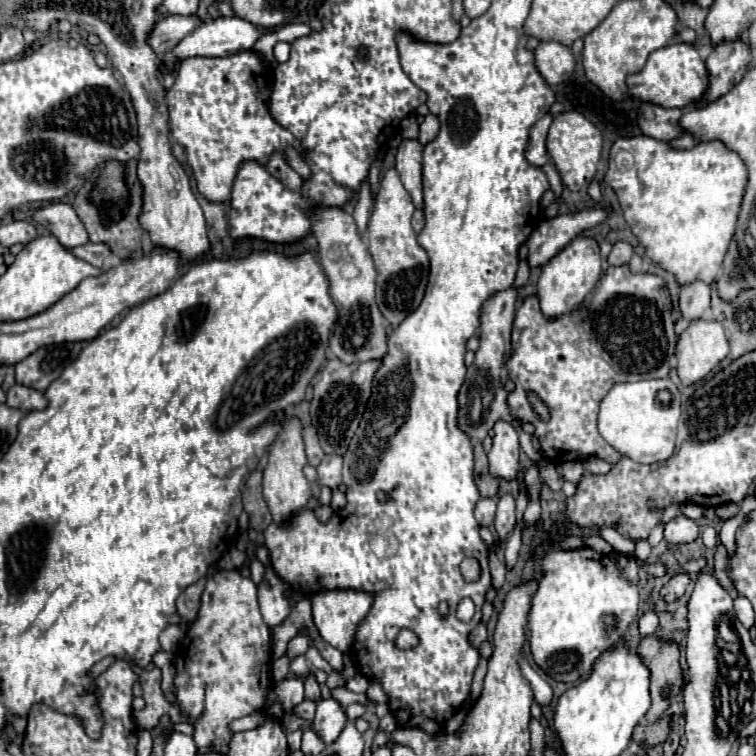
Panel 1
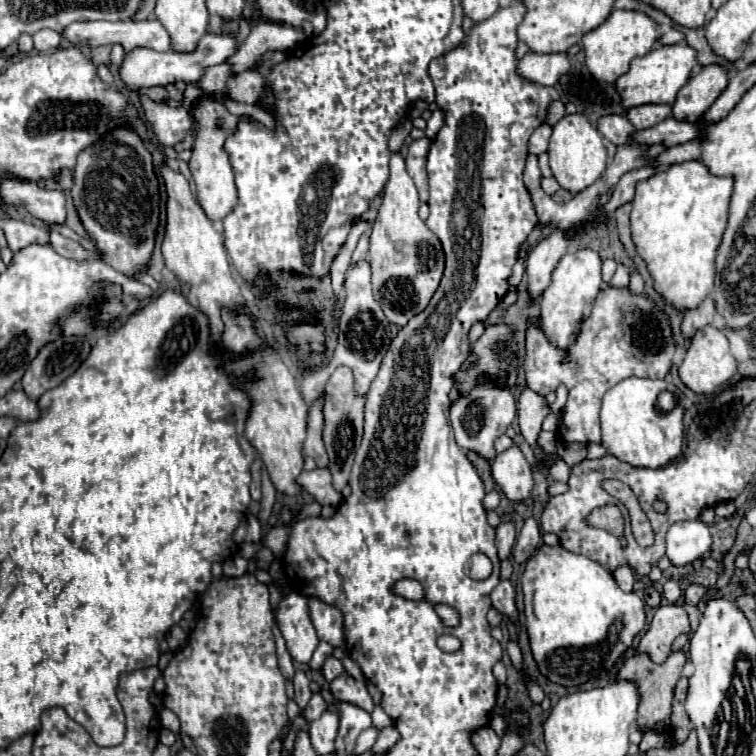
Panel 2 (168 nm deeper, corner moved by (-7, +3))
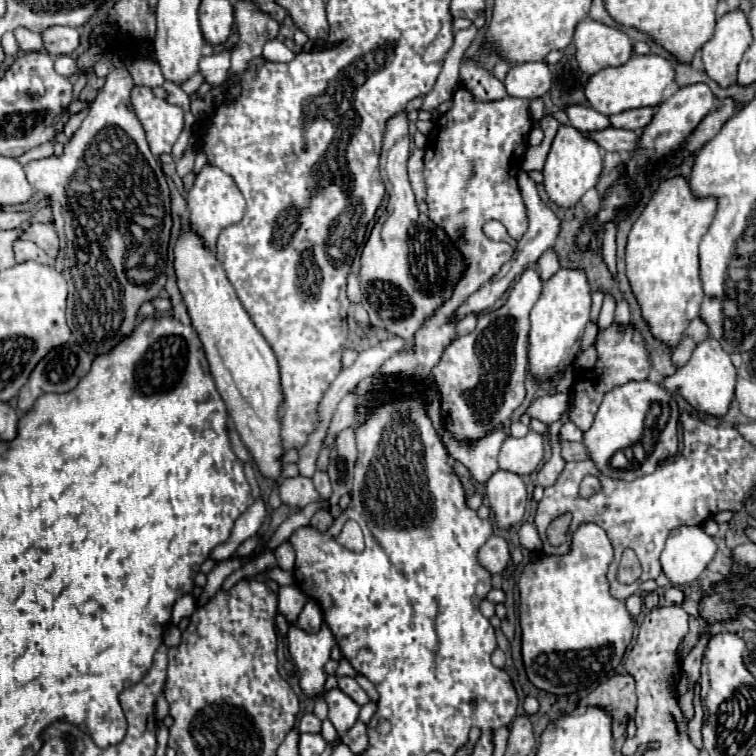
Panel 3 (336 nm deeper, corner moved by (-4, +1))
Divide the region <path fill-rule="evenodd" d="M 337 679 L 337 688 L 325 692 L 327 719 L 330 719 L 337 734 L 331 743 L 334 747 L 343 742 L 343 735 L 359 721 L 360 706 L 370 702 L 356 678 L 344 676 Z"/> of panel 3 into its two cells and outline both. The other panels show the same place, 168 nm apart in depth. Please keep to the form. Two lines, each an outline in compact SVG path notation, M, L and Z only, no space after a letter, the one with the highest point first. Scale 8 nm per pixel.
M344 676L337 677L337 679L337 688L340 689L340 691L346 693L346 695L354 700L358 706L363 706L366 705L366 703L370 702L370 698L368 698L366 692L362 690L362 687L358 685L356 678Z
M338 688L325 692L325 699L327 719L330 719L336 729L337 736L331 743L335 747L343 742L343 735L359 721L360 706Z

